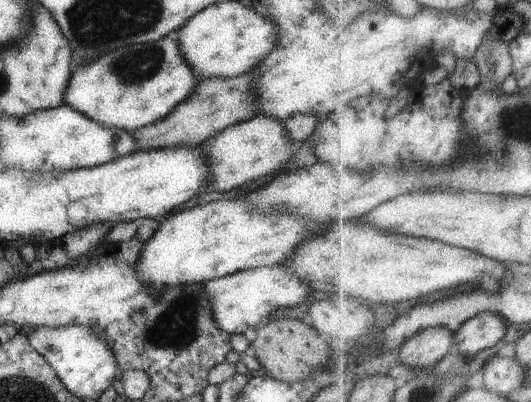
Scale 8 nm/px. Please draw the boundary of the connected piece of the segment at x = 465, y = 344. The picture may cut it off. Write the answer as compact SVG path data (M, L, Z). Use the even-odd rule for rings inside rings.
M489 311L469 319L459 332L456 332L455 346L466 355L476 355L488 348L497 346L510 329L504 316Z

